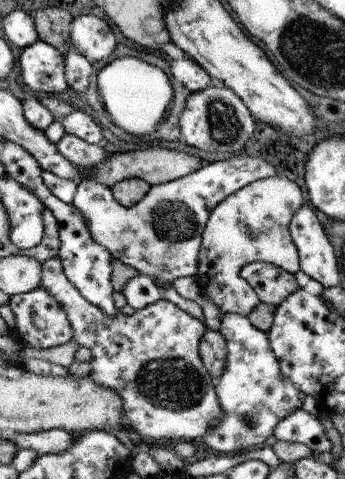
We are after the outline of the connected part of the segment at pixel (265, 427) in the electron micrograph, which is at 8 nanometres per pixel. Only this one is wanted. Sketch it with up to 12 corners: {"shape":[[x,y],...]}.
{"shape":[[223,313],[210,453],[262,446],[306,395],[282,377],[268,333]]}

